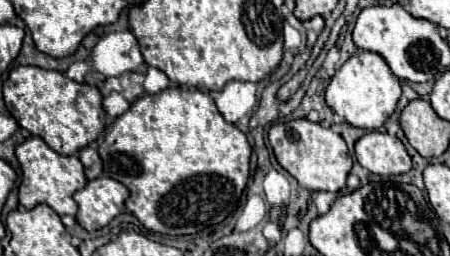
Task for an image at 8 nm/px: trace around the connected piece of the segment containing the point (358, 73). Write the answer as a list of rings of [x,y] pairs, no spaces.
[[[357,51],[331,77],[325,97],[327,105],[347,123],[361,129],[379,129],[397,107],[401,97],[401,83],[397,75],[389,71],[389,65],[381,55],[373,51]]]

